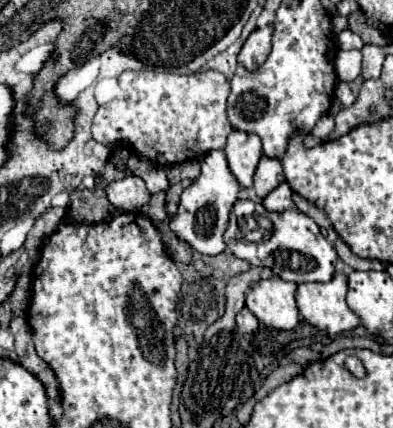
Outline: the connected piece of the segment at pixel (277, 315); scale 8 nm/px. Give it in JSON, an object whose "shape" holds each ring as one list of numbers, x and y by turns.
{"shape":[[274,277,268,281,258,281,250,287,246,295,246,307,258,317,260,323,274,327,278,331,286,331,298,325,298,307,296,307,294,295,296,295,296,283,288,283,288,281,282,281,280,277]]}

